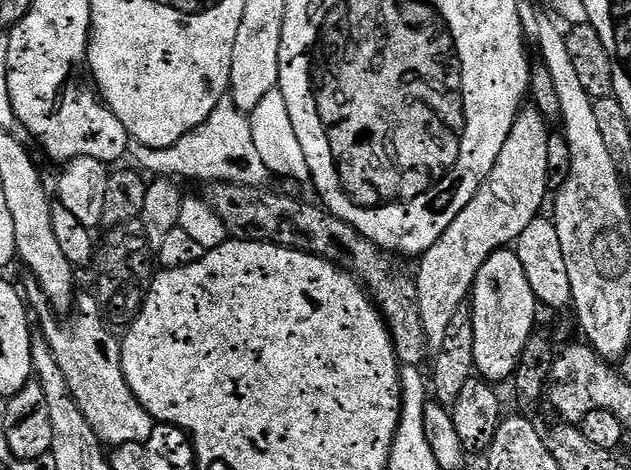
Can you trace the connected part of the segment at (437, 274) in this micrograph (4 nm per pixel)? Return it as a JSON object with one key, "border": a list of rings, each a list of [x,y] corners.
{"border":[[[522,109],[507,136],[507,144],[503,144],[503,152],[499,152],[499,160],[495,160],[491,172],[475,192],[471,204],[467,204],[467,208],[463,208],[463,212],[455,216],[451,228],[447,228],[447,232],[439,236],[437,243],[428,252],[420,255],[421,267],[415,270],[417,307],[419,316],[423,320],[430,351],[439,351],[443,342],[447,340],[447,328],[451,328],[451,320],[455,320],[455,312],[459,312],[472,295],[473,285],[479,276],[479,268],[483,268],[486,260],[497,250],[512,247],[520,239],[521,233],[533,222],[538,221],[540,214],[537,213],[545,202],[545,193],[550,193],[551,190],[547,168],[547,144],[551,127],[545,122],[548,122],[546,115],[540,110]]]}

